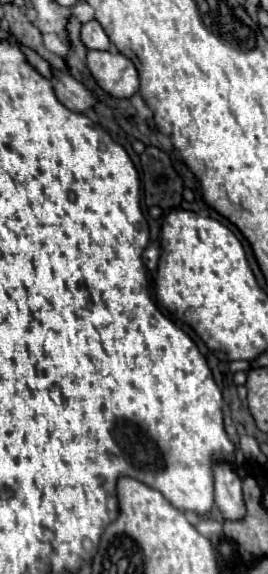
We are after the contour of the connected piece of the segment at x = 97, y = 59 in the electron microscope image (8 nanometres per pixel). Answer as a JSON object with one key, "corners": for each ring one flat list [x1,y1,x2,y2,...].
{"corners":[[90,49,86,65,96,83,112,97,132,97,138,91,136,67,122,53]]}

